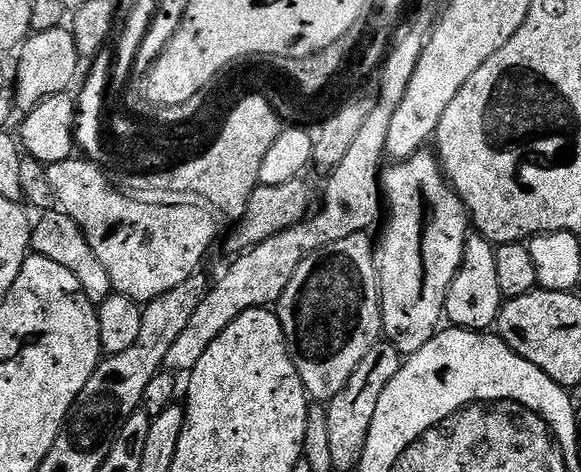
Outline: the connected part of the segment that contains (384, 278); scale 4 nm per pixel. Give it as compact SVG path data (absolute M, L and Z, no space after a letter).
M432 152L415 154L404 162L392 162L382 174L382 198L386 203L386 221L383 223L383 226L385 226L384 231L380 234L380 242L378 238L374 246L376 276L378 279L378 289L380 291L380 315L384 321L382 334L391 346L400 350L401 355L407 356L421 350L438 332L438 327L441 325L439 322L442 322L444 318L444 297L448 294L448 288L454 280L454 276L460 270L460 265L464 259L464 246L468 243L470 237L470 219L468 217L468 210L464 207L464 201L456 195L455 190L452 188L452 183L444 177L444 172L440 169L437 155Z

